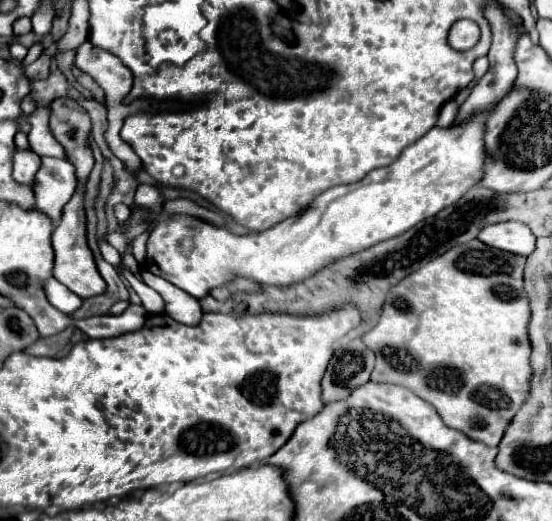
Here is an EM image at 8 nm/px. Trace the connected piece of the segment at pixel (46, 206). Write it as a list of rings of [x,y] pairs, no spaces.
[[[42,157],[42,167],[36,173],[34,181],[36,209],[58,223],[62,217],[62,207],[76,193],[76,187],[78,177],[74,165],[68,159]]]

